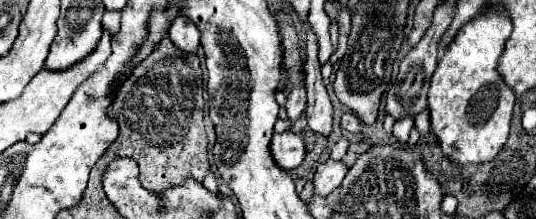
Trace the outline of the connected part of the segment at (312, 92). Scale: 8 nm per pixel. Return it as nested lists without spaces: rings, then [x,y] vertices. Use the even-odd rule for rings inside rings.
[[[309,29],[307,33],[307,63],[305,63],[305,89],[307,89],[307,109],[305,117],[309,123],[309,129],[329,137],[331,125],[333,125],[333,105],[325,91],[323,77],[321,77],[321,65],[317,59],[317,37]]]

